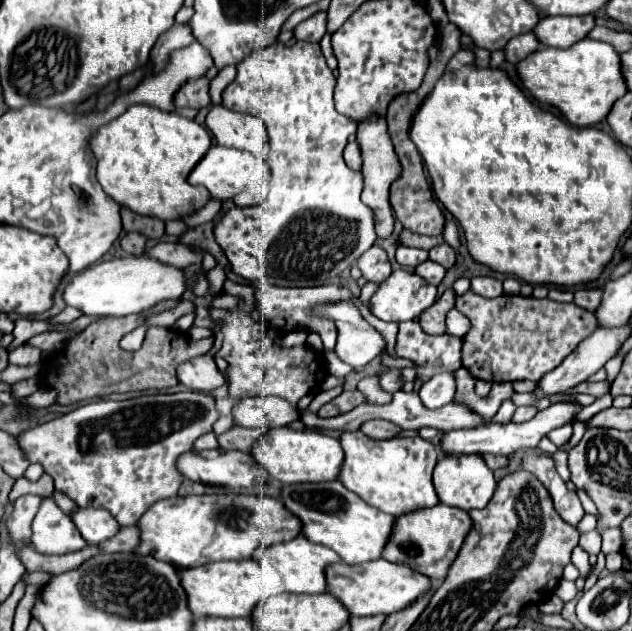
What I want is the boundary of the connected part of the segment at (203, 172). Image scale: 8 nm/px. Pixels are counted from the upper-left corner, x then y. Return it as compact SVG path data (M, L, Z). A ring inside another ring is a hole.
M214 144L194 166L188 182L194 186L204 186L216 200L234 198L244 190L242 176L248 174L252 166L252 155L250 152Z

